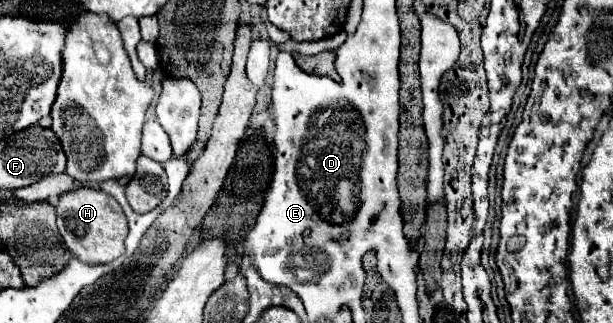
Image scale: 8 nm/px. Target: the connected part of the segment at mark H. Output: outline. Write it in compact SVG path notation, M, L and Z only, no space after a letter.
M79 187L59 197L57 227L67 249L85 263L111 263L125 251L127 219L121 205L105 191L93 187Z

